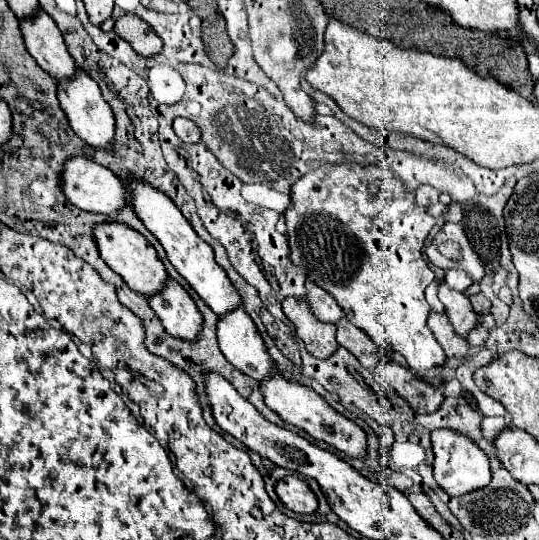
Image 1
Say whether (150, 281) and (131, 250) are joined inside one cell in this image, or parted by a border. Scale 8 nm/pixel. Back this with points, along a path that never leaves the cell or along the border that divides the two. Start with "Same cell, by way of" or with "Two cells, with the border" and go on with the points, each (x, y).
Same cell, by way of (136, 268)

